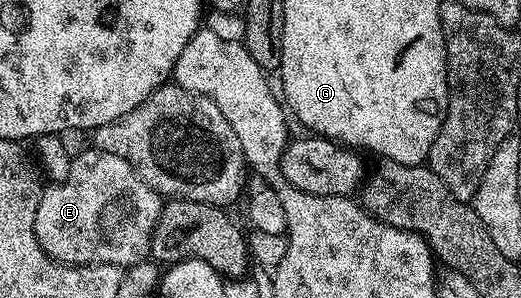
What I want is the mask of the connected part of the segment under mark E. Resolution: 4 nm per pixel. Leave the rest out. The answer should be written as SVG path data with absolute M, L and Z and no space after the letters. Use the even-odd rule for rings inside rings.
M88 148L83 150L80 154L76 153L71 160L71 167L69 168L69 176L65 176L63 182L51 182L48 185L48 190L38 195L35 204L35 235L39 241L39 248L47 253L51 258L57 262L65 262L68 266L94 266L95 264L113 264L120 268L130 268L136 262L144 261L148 257L151 249L151 233L157 224L157 220L161 216L163 207L165 205L164 199L158 192L155 191L146 180L140 176L139 171L132 168L129 160L125 160L121 156L117 156L111 150L97 150Z

